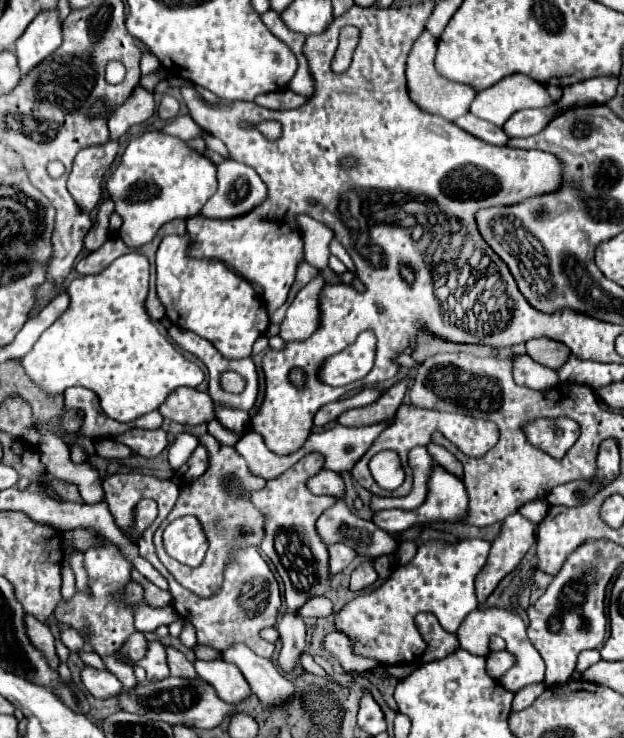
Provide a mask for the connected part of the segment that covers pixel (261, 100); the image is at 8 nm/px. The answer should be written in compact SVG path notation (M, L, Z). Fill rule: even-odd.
M284 90L284 92L260 94L260 96L256 96L254 102L264 108L272 108L272 110L288 110L288 108L298 108L298 106L306 104L308 100L310 100L308 96L300 96L292 90Z

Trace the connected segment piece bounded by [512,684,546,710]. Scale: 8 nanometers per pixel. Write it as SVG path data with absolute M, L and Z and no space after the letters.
M534 684L534 686L526 686L520 692L516 692L514 702L512 702L512 710L520 710L520 708L528 708L542 692L546 690L544 684Z

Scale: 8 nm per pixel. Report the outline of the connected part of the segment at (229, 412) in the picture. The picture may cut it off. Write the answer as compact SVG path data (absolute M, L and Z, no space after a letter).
M214 406L214 412L216 412L216 418L230 430L244 430L250 422L250 416L242 410L232 410L232 408L222 408L222 406Z

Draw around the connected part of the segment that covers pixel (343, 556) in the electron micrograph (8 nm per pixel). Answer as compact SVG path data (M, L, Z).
M332 544L332 546L328 546L328 552L330 552L332 574L338 574L340 570L344 570L352 562L352 558L356 556L354 550L350 550L346 544Z

